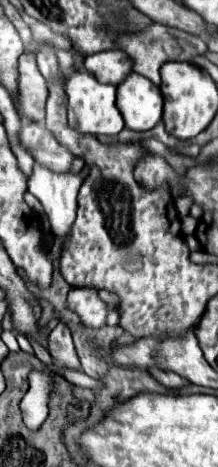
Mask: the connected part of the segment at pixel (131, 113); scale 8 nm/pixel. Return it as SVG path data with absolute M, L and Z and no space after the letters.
M136 72L118 86L116 104L130 130L152 130L162 120L160 88Z

